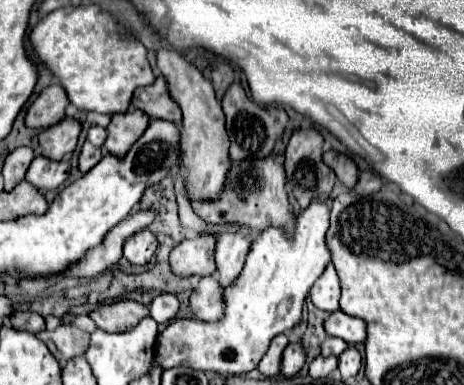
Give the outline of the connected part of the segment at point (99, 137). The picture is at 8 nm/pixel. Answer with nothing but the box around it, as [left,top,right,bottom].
[87,126,107,146]

